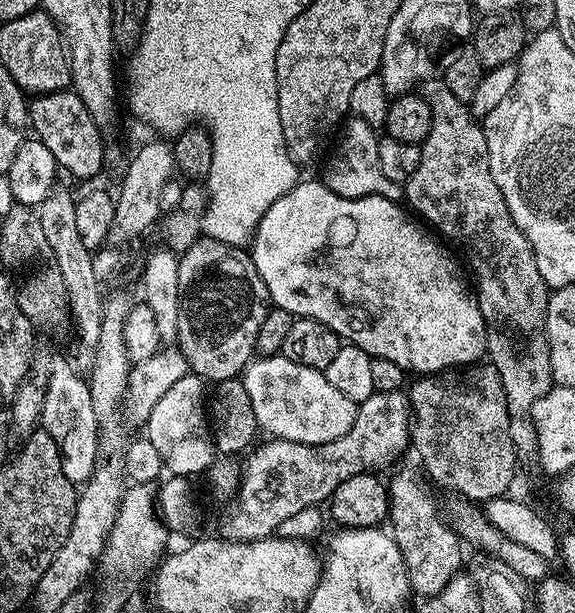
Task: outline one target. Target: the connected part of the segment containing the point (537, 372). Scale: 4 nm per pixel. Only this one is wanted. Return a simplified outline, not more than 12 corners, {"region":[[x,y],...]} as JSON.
{"region":[[468,103],[432,123],[405,202],[458,251],[520,455],[553,385],[549,287]]}

